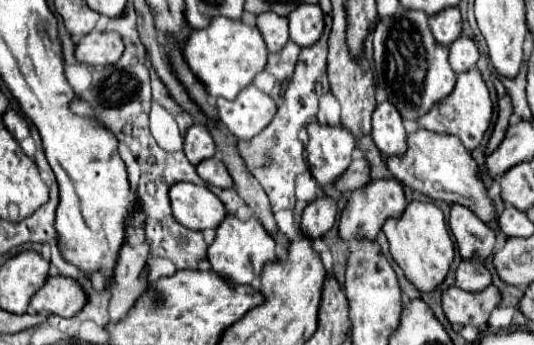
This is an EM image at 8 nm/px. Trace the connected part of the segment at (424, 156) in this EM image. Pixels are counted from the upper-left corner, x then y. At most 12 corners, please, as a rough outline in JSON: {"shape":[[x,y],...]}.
{"shape":[[408,136],[392,176],[462,204],[498,234],[496,206],[456,136]]}

